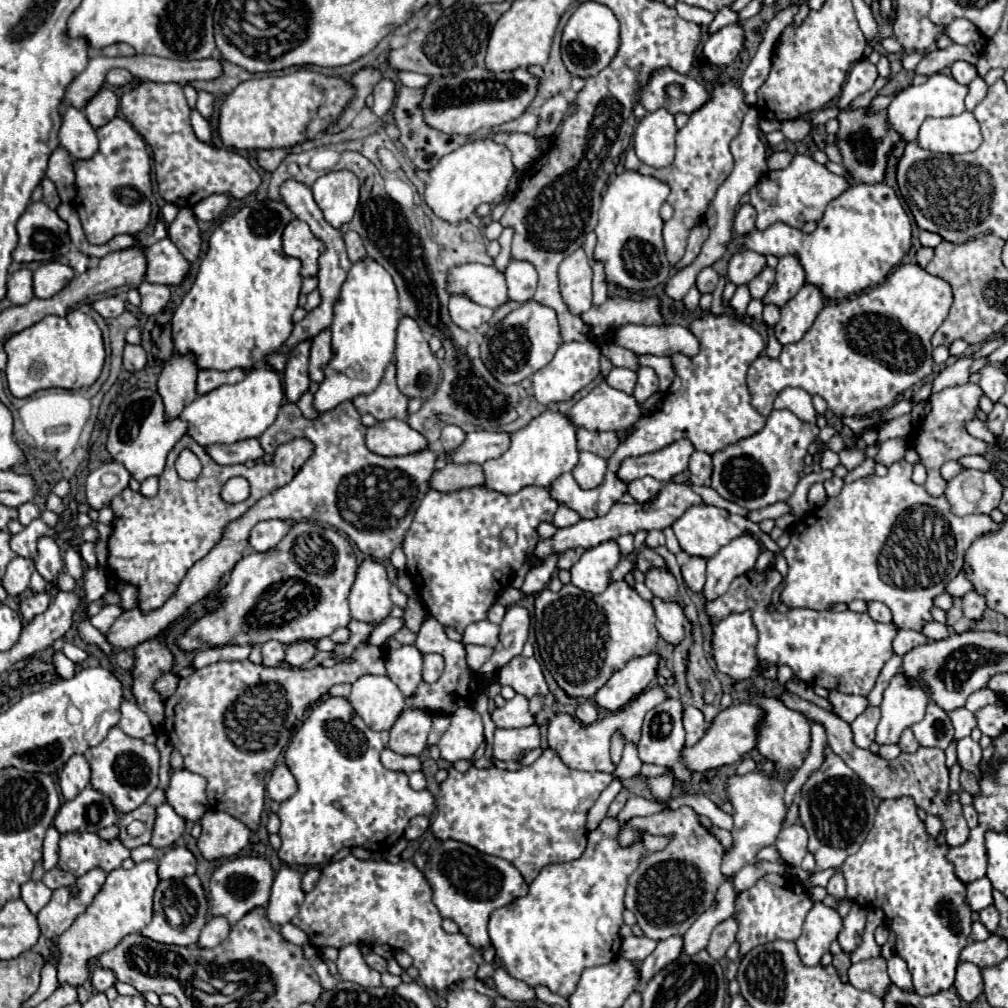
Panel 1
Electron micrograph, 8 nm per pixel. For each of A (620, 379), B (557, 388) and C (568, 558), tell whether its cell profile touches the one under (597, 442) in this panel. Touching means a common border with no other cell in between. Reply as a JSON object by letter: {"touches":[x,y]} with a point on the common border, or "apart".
{"A":"apart","B":"apart","C":"apart"}

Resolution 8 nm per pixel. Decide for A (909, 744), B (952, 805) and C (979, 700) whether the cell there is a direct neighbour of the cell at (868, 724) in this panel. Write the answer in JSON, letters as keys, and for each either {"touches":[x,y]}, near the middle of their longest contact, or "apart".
{"A":"apart","B":{"touches":[853,738]},"C":"apart"}

